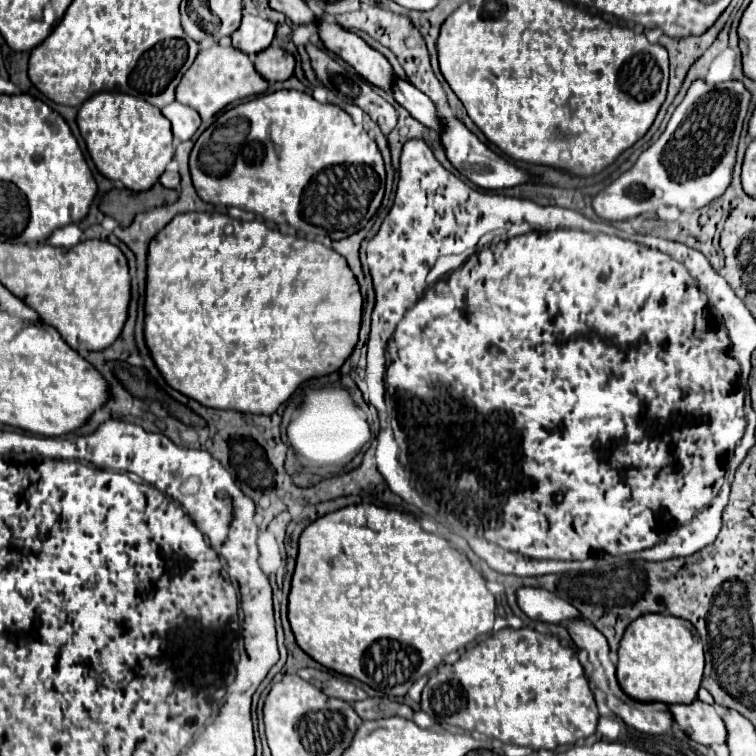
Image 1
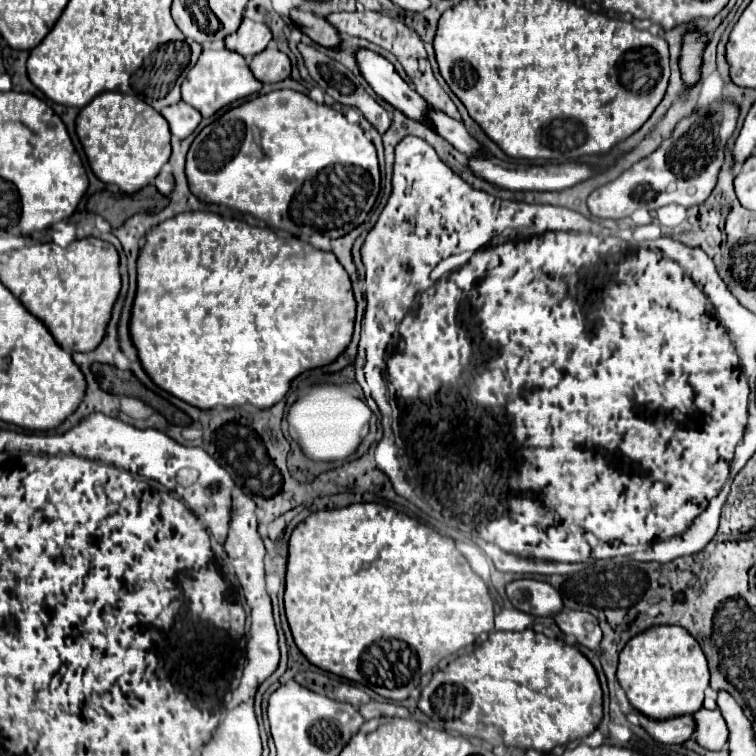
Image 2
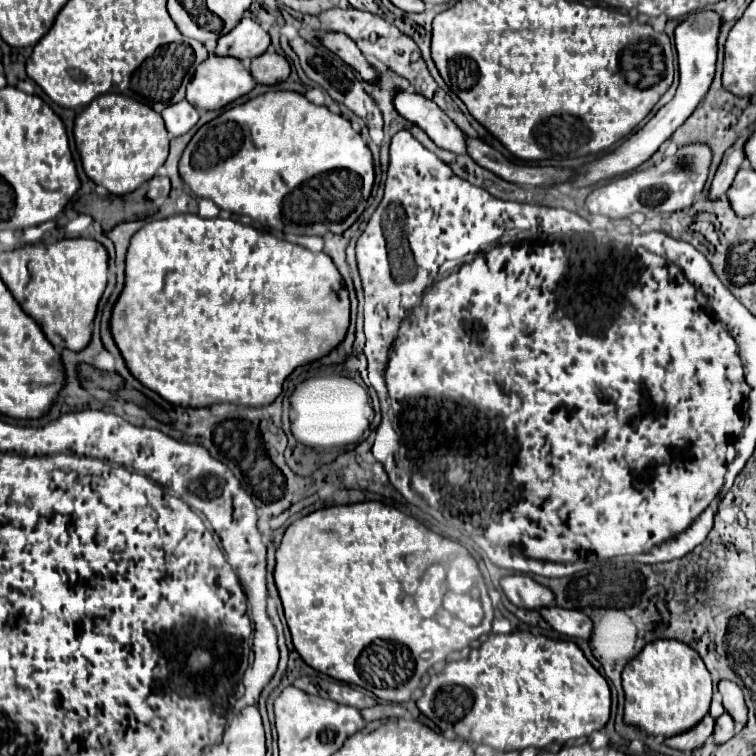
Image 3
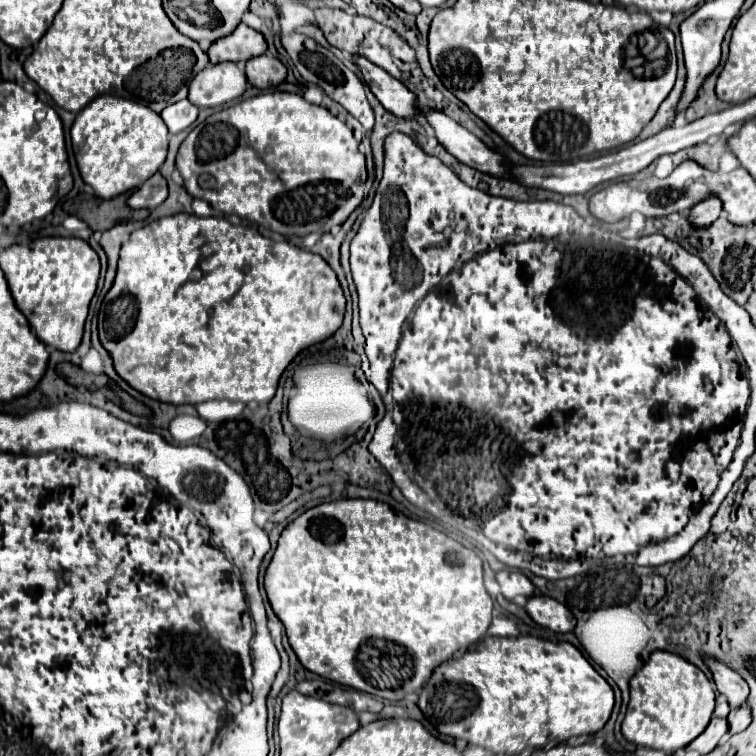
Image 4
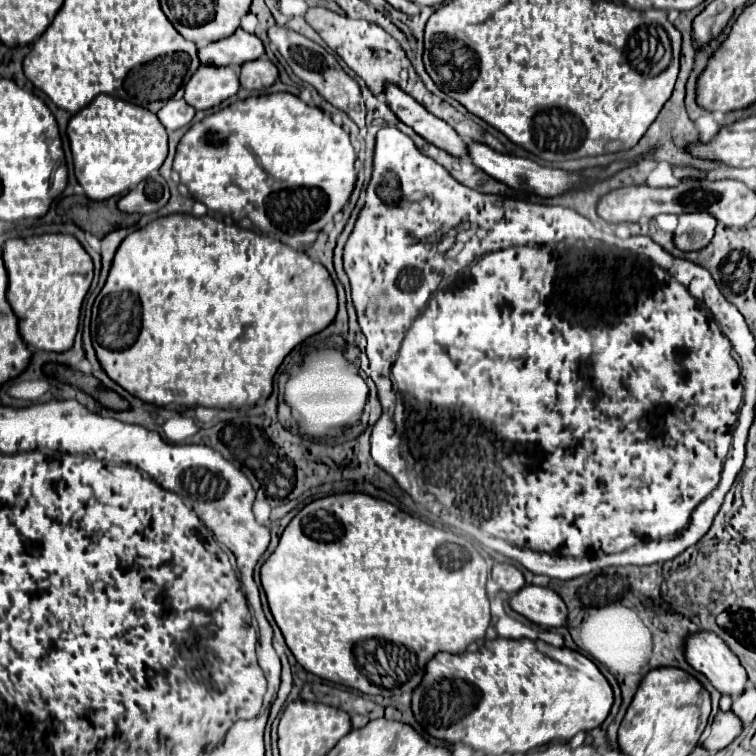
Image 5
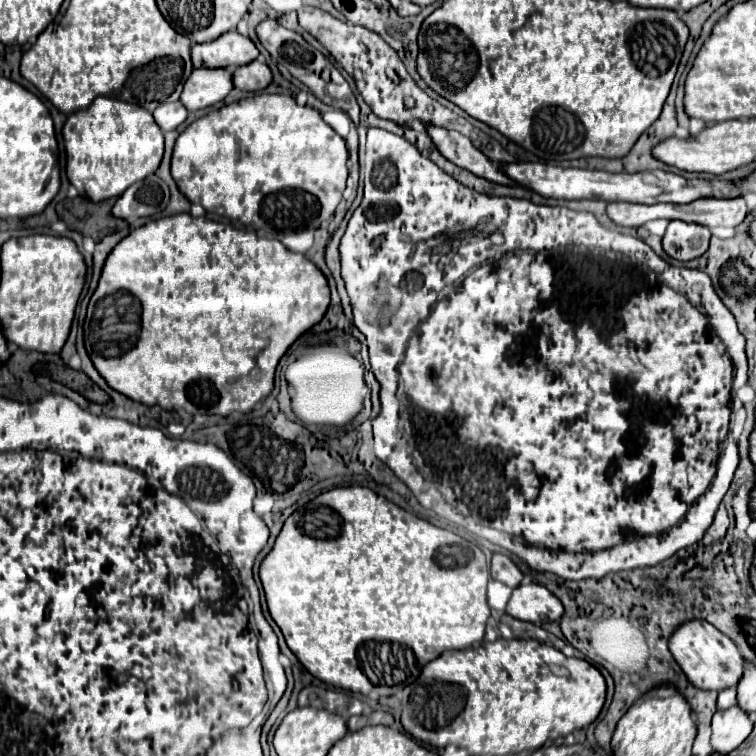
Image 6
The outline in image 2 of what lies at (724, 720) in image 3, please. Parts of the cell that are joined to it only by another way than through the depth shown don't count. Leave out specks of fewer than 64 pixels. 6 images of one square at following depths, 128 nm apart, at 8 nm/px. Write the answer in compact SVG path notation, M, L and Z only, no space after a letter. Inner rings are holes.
M700 708L696 714L692 714L696 730L694 740L706 748L706 750L722 750L728 740L728 728L724 724L724 718L718 710L706 710Z

